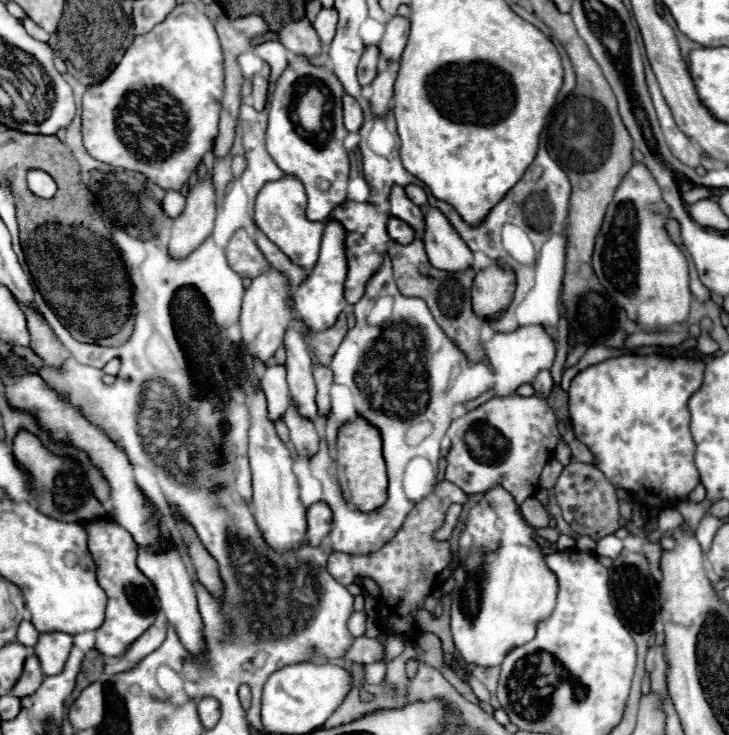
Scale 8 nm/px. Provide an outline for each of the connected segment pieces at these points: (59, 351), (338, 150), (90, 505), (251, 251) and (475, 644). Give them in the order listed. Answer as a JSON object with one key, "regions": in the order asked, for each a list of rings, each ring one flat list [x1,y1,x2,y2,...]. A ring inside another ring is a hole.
{"regions":[[[19,302,19,308,25,312,25,318,27,318,27,328,31,334,31,344,29,344,31,350,43,360,45,366,61,370,61,366,65,364,65,358,63,358,65,346,61,344,53,328,43,320,41,312,37,312,33,306,25,306]],[[295,56,287,70,277,80,275,92,271,96,271,110,269,110,269,128,267,128,267,152,275,160,275,164,287,174,295,176,305,184,307,190,307,218,311,222,327,222,333,208,343,204,347,200,347,180,349,180,349,158,343,148,343,138,347,136,347,130,343,126,343,114,341,114,341,96,343,96,341,82,327,74,323,68,311,66,305,56],[315,84,319,86,321,94,325,94,325,114,323,114,323,130,317,134,305,132,299,126,299,120,295,116,295,108,299,102,299,96,307,92,307,88]],[[19,430,17,436,13,438,13,456,17,464,29,470,35,484,33,496,43,514,61,522,89,522,95,518,103,518,107,514,103,504,95,498,91,484,87,480,85,468,81,466,79,460,71,456,53,454,43,446,43,442,35,434,27,430]],[[243,228,237,230,229,240,227,260,229,260,229,266,243,278,261,276,265,268,271,268,265,256,261,256,261,250,257,248,257,244,247,236]],[[501,486,487,490,483,500,469,512,467,524,459,536,459,558,459,568,453,572,459,594,455,594,451,602,451,634,455,648,465,662,473,666,499,666,509,650,533,640,535,624,553,612,557,578,545,566,545,556,535,542,533,528,523,520,511,494]]]}

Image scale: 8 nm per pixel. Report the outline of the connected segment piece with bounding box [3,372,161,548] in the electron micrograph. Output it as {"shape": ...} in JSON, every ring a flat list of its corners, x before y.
{"shape":[[3,372,3,380,7,384,7,400,11,402,11,406,33,412,37,416,39,424,51,434,51,438,67,440,67,442,75,444,77,448,81,448,81,450,85,450,89,454,93,464,97,464,101,468,103,476,111,484,111,498,113,498,111,514,113,514,113,520,119,526,123,526,125,530,129,530,137,544,147,546,147,548,157,548,159,534,157,534,157,526,155,524,161,518,161,512,153,514,151,508,147,506,143,494,139,492,139,488,135,484,133,466,129,464,125,452,121,448,117,448,99,428,95,428,83,416,79,416,77,410,71,408,65,400,61,400,51,388,47,388,47,384,37,374,23,372,19,378,9,378,7,372]]}

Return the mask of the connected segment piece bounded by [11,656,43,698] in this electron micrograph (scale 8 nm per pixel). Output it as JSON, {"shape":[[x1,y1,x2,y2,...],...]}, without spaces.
{"shape":[[29,656,25,660,25,668,23,668,21,678,17,680,17,684,11,690,11,696,17,696,17,698,31,696,39,688,41,680,43,680,43,672,41,672,39,660,37,660,37,656]]}

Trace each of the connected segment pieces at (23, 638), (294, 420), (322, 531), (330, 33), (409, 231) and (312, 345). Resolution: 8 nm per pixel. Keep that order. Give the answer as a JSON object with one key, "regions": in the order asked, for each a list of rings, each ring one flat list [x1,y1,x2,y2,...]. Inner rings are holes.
{"regions":[[[23,620,23,622,19,624,19,630,17,630,17,640,19,640,23,646,33,646,33,644,37,642,37,638,39,638,39,632,35,630,35,626,33,626,31,622]],[[289,404,285,416,283,416,287,428,289,428,289,434,291,434,291,442,297,450,297,454,309,458,317,452,319,448,319,432,317,432,317,426,313,420,301,416,301,412,297,412,297,404]],[[317,502,307,508,307,542,319,546,331,530,331,510,327,504]],[[323,8,323,10,319,12,313,28,315,28,321,44,327,48,327,46,333,42,335,28,337,28,337,12,335,12,335,8,331,8,331,10,325,10,325,8]],[[393,216,387,222,387,232,399,244,411,244,415,240,415,230,409,224,405,224,403,220,393,218]],[[341,312,333,328,329,328,325,332,311,332,305,340,307,340,309,350,315,356,315,360,327,366,331,362,335,350,339,348,341,340,345,338,345,334,347,334,347,320,345,320,345,314]]]}

